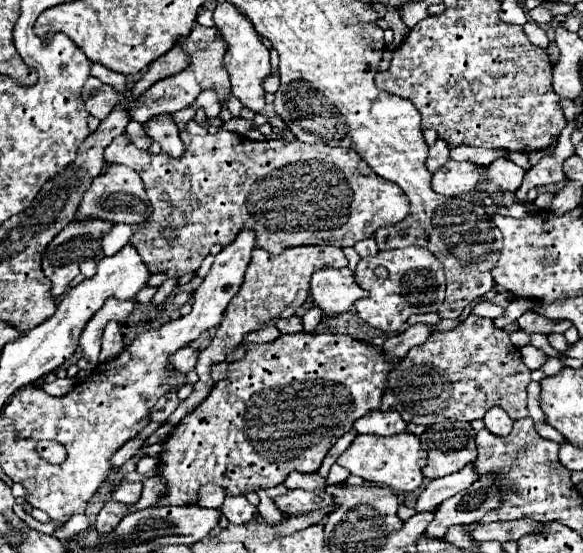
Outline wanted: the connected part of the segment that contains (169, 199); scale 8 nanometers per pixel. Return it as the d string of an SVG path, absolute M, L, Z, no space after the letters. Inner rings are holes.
M188 121L188 127L180 133L184 143L182 157L170 157L168 153L150 155L136 149L126 135L116 137L104 153L108 163L126 165L134 169L146 187L152 201L154 215L132 235L130 245L136 245L142 261L150 273L166 273L168 277L182 277L184 273L196 273L212 245L230 245L242 229L250 229L256 235L256 247L268 249L278 255L288 247L298 245L334 245L352 247L354 243L372 237L380 227L396 225L410 213L404 191L382 177L376 177L372 169L358 157L354 149L330 147L326 143L306 145L298 139L286 141L252 141L244 135L224 131L208 133L206 125ZM162 229L174 229L174 241L166 241Z

